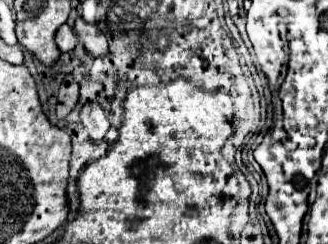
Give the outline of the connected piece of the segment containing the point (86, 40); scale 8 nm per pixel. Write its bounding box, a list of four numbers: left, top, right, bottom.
[75,16,107,58]

